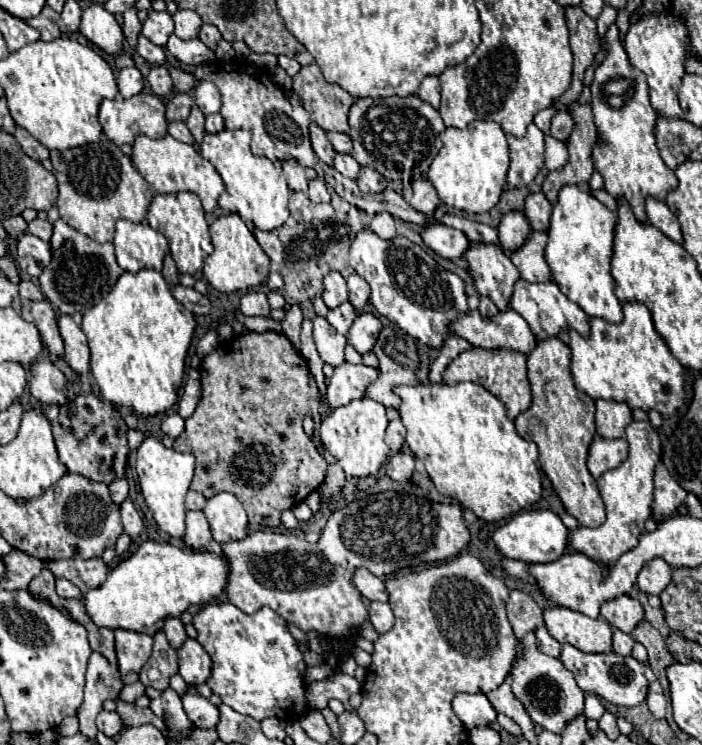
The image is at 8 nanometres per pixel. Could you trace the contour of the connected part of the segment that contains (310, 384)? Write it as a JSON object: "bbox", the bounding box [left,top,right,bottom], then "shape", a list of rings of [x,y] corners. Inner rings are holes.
{"bbox":[175,333,329,527],"shape":[[[241,333],[217,345],[201,361],[201,399],[195,413],[185,419],[185,431],[175,439],[175,451],[189,451],[195,455],[195,477],[191,489],[203,497],[217,493],[233,493],[247,511],[249,523],[263,527],[279,527],[279,517],[285,509],[305,501],[311,491],[317,491],[325,479],[327,463],[313,441],[303,431],[303,417],[311,415],[321,421],[321,413],[329,413],[329,403],[319,393],[313,373],[303,355],[291,345],[283,333]]]}

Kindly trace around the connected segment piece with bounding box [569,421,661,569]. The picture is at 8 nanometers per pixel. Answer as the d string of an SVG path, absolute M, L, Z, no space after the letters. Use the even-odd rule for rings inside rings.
M633 421L625 431L625 441L629 443L629 457L613 471L603 473L597 479L599 493L605 503L607 519L599 527L579 527L571 531L571 547L577 553L591 557L601 563L605 569L611 569L615 561L633 549L643 533L643 523L651 517L651 499L653 499L653 469L661 459L661 443L657 431L649 425L649 421Z

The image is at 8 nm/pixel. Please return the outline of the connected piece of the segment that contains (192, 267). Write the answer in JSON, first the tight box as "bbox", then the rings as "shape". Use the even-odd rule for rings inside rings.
{"bbox":[147,193,213,273],"shape":[[[175,193],[175,195],[155,195],[147,213],[147,223],[151,229],[163,233],[169,239],[171,257],[179,267],[179,273],[199,273],[203,259],[213,252],[209,235],[209,225],[205,221],[205,211],[195,193]]]}

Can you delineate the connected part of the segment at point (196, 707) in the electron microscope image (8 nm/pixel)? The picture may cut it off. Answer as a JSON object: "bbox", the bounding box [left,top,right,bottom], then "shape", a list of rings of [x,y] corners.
{"bbox":[183,695,219,729],"shape":[[[183,695],[183,709],[187,717],[199,727],[199,729],[213,729],[219,721],[219,709],[203,695]]]}

